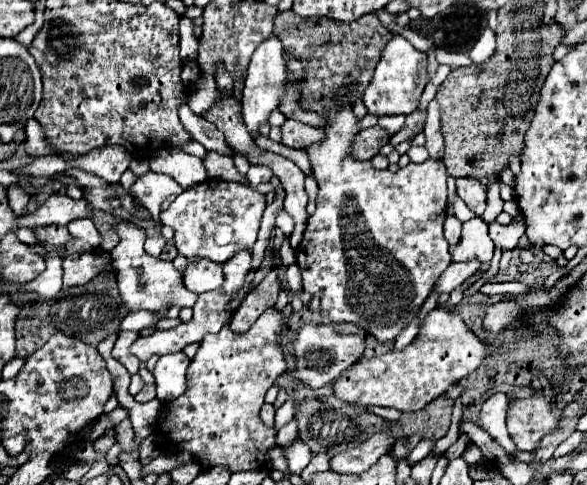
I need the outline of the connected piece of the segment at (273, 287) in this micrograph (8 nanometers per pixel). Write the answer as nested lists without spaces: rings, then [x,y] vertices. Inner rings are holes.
[[[270,271],[262,283],[252,289],[244,301],[240,303],[240,307],[234,311],[234,317],[230,319],[230,329],[234,333],[246,333],[254,321],[268,309],[276,303],[278,299],[278,291],[280,291],[280,283],[278,283],[278,273],[276,271]]]

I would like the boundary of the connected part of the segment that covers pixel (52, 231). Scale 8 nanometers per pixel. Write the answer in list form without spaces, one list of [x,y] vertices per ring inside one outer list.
[[[58,225],[36,227],[34,233],[36,233],[36,239],[38,239],[40,243],[46,243],[46,245],[50,245],[50,247],[62,247],[62,245],[66,245],[66,243],[72,239],[70,231],[68,231],[66,227],[58,227]]]

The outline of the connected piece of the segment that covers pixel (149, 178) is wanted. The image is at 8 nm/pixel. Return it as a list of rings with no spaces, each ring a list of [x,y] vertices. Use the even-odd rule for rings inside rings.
[[[148,171],[148,173],[140,175],[140,177],[136,177],[134,185],[128,191],[136,201],[142,203],[142,207],[146,207],[150,211],[152,219],[157,223],[156,229],[160,231],[162,223],[159,215],[162,203],[170,195],[180,195],[184,189],[170,175]]]

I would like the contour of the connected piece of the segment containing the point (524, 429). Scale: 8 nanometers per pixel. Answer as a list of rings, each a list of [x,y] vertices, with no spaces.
[[[534,391],[532,397],[516,401],[506,415],[508,433],[520,451],[534,451],[540,441],[560,429],[566,403],[550,399],[544,391]]]

